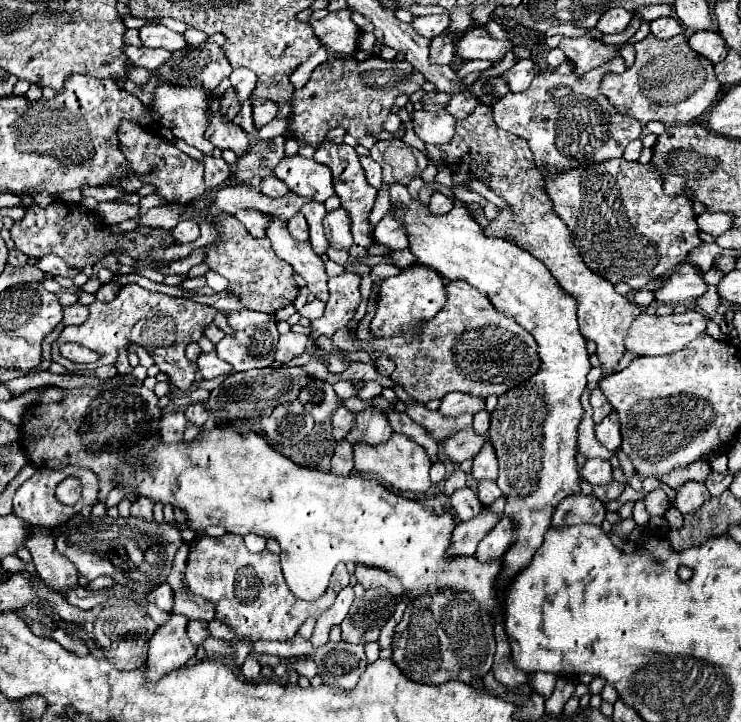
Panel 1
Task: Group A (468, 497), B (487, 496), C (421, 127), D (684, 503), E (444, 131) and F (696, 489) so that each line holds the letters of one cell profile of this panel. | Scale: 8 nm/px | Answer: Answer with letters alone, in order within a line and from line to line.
A
B
C E
D F

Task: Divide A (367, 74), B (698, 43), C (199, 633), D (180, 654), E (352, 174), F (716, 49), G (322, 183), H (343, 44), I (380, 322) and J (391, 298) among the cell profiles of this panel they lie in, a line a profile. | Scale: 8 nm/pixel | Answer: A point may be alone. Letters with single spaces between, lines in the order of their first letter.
A
B F
C
D
E
G
H
I J

